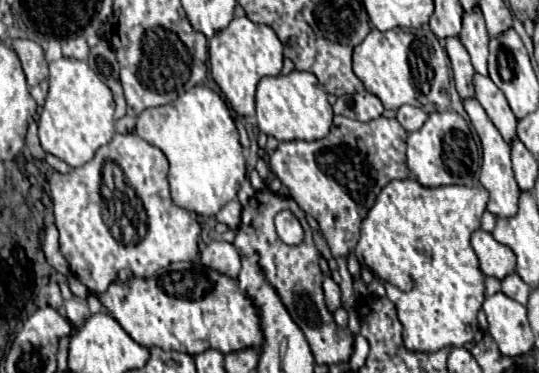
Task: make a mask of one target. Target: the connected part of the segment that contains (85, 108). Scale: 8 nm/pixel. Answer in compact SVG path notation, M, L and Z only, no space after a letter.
M60 58L50 64L50 90L40 114L40 144L48 154L78 168L92 160L94 152L114 136L114 100L110 88L90 70L86 62Z

